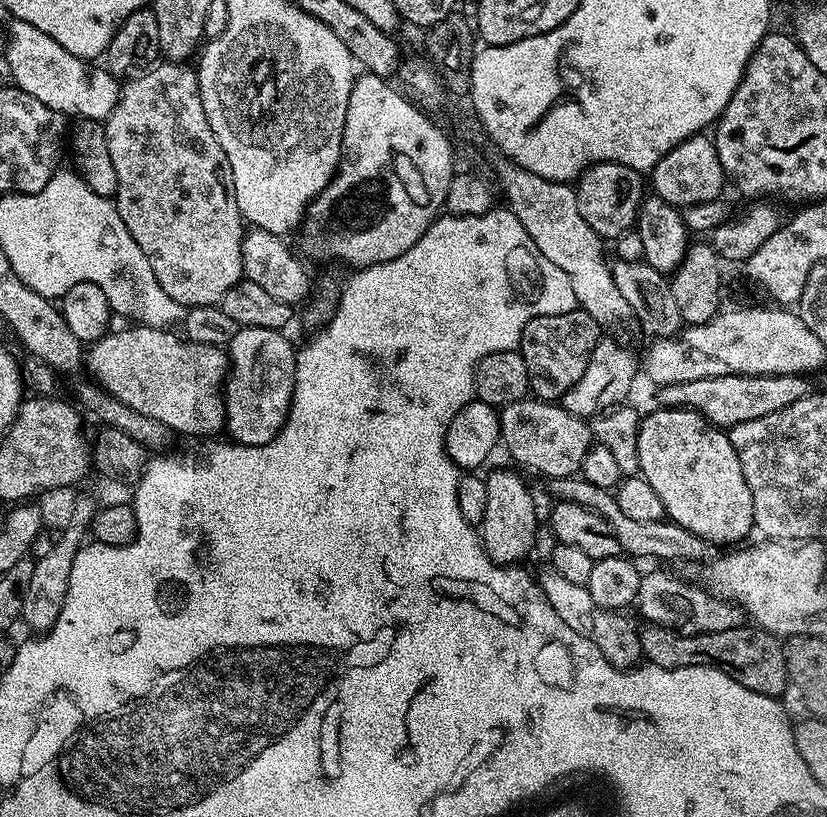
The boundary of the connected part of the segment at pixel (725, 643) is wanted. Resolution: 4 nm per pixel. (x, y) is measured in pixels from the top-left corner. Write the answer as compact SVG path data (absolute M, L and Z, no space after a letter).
M644 626L640 628L643 659L666 670L686 666L720 668L730 674L734 682L742 682L746 690L777 698L783 697L783 692L789 691L790 688L783 643L763 628L744 627L737 626L720 633L681 634L667 627Z

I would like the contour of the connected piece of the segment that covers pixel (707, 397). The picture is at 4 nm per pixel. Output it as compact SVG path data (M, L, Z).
M719 376L702 378L681 384L666 384L659 389L659 403L665 408L686 408L699 412L724 430L731 430L735 424L754 422L754 418L766 418L786 406L794 406L803 396L809 395L807 379L804 376Z

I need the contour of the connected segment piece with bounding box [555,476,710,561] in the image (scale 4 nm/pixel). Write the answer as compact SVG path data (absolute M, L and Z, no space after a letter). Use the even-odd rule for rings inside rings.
M576 476L559 477L555 484L555 499L557 501L565 500L571 504L577 504L598 513L604 519L605 524L608 525L616 541L620 543L621 553L627 554L629 557L653 556L656 560L705 559L704 561L707 561L709 559L708 551L710 551L710 545L708 541L698 538L689 528L673 524L667 518L652 522L637 522L634 518L629 518L626 514L622 514L615 495L609 489L599 488Z

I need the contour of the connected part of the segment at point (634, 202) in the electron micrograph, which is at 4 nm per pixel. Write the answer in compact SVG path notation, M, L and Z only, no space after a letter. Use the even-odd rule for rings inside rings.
M621 164L592 165L575 181L574 189L582 218L603 238L615 238L629 231L637 223L640 206L646 199L645 177Z

